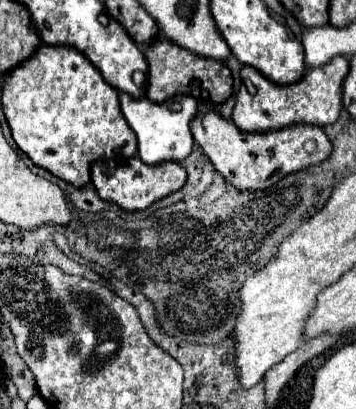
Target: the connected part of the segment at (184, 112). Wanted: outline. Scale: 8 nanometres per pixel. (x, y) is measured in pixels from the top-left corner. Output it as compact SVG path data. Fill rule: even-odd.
M125 93L119 95L121 111L129 127L137 135L139 151L137 157L147 165L161 165L167 161L183 163L193 151L193 137L191 137L191 121L197 115L197 101L193 97L173 97L173 101L165 101L163 105L155 105L141 97L139 101L127 97Z

